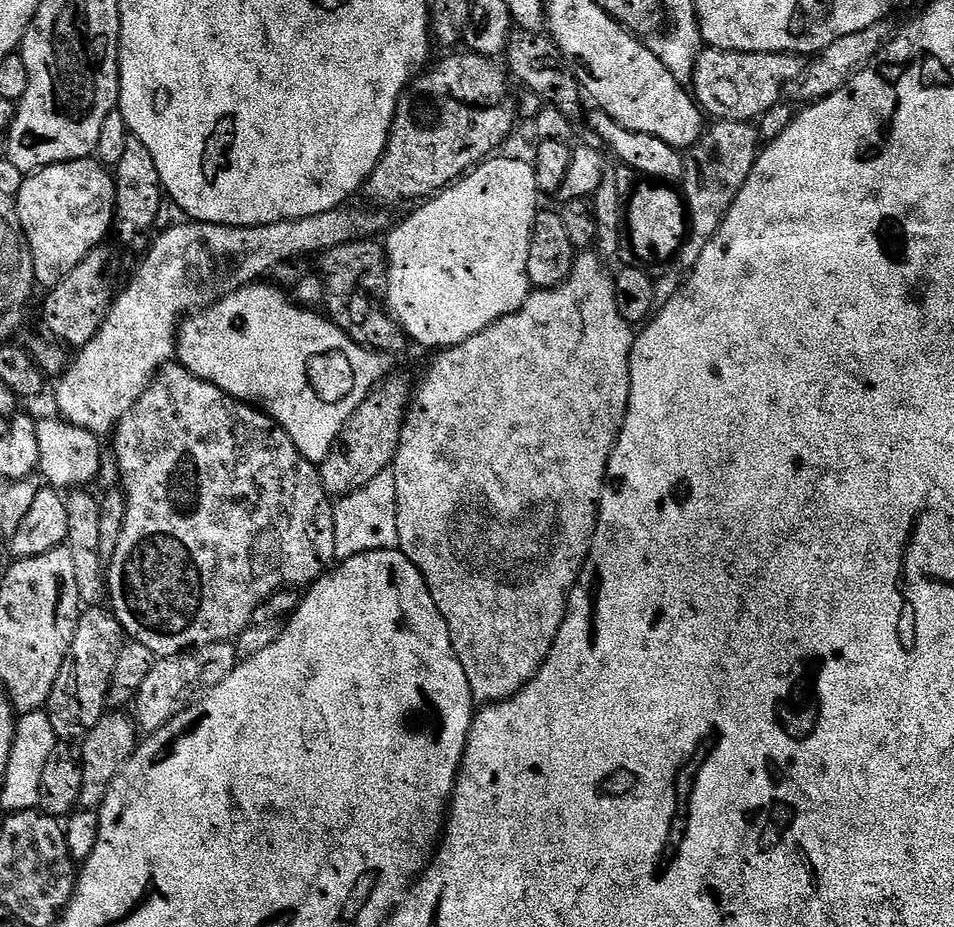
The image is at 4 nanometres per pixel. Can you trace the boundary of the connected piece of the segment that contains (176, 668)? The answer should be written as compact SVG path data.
M232 642L211 644L180 653L178 656L165 656L157 659L146 682L142 682L134 701L134 718L145 733L156 732L166 722L173 720L182 710L196 703L204 693L209 692L218 682L222 682L236 669L238 657L236 645Z

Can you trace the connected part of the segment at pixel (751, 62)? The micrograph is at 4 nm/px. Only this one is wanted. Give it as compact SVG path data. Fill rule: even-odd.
M705 47L696 60L690 81L694 99L709 117L721 120L756 122L780 100L784 87L795 85L804 75L805 61L790 52L727 52Z

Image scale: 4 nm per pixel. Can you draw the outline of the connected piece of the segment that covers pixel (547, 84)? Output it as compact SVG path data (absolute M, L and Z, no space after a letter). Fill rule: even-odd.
M516 30L511 33L506 49L507 71L513 81L521 80L533 97L541 96L545 105L562 110L568 120L579 121L580 96L582 100L580 81L576 79L575 71L560 53L560 48L552 41L552 37L547 34L539 36L538 33L536 30Z

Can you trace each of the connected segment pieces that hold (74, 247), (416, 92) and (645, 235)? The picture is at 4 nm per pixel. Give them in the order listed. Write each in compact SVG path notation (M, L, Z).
M89 158L87 160L71 160L65 164L52 164L48 168L39 169L31 174L25 175L20 184L20 193L15 193L16 213L22 222L22 230L28 239L28 245L34 258L34 270L36 271L37 285L51 290L58 282L86 254L90 254L96 248L105 243L104 240L114 228L114 217L116 215L116 181L113 173L99 159Z
M469 50L462 52L461 56L448 56L437 68L429 67L423 74L417 75L401 94L392 129L388 131L384 156L366 185L370 199L380 204L423 201L456 183L476 165L484 163L493 155L492 148L498 147L511 134L518 121L518 104L514 96L512 100L512 92L508 89L510 80L505 69L501 65L500 69L487 56L479 56Z
M642 182L629 197L626 206L626 232L630 234L630 242L635 254L642 260L641 263L656 264L672 259L683 248L687 239L688 211L683 197L673 187L656 182Z

